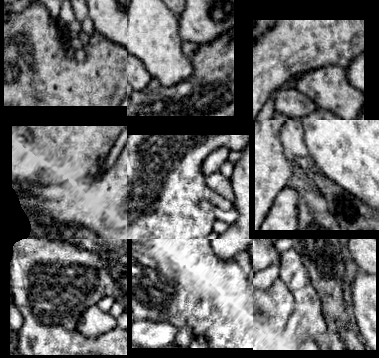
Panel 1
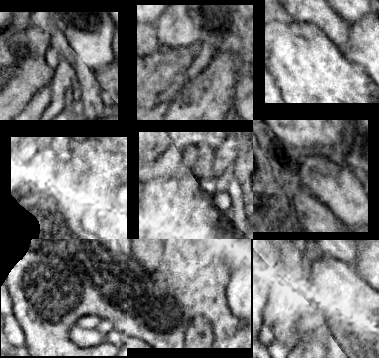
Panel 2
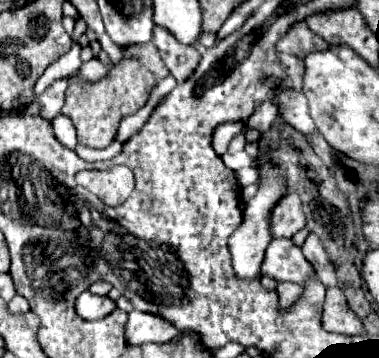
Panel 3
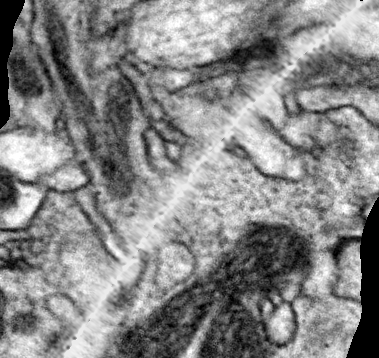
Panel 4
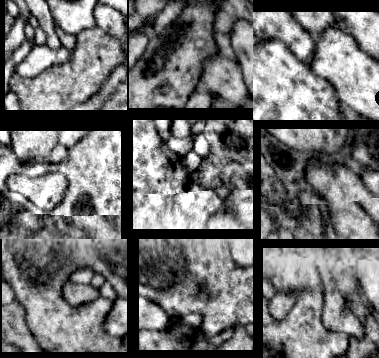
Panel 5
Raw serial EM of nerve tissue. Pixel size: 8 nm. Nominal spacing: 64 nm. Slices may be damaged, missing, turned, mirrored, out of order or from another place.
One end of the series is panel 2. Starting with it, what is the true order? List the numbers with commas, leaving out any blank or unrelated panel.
2, 5, 3, 4, 1

